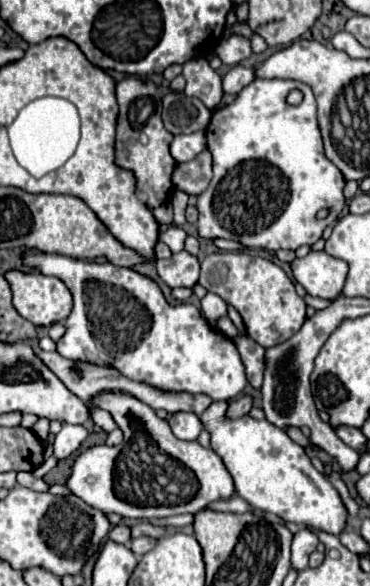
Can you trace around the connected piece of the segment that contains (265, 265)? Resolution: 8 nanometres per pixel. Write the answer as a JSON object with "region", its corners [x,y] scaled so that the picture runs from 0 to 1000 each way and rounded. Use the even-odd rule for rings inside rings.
{"region":[[[568,432],[546,445],[541,486],[595,503],[616,520],[638,524],[659,544],[670,575],[708,592],[741,592],[778,582],[827,548],[827,517],[800,500],[795,483],[746,449],[714,439],[681,439],[670,432]]]}

